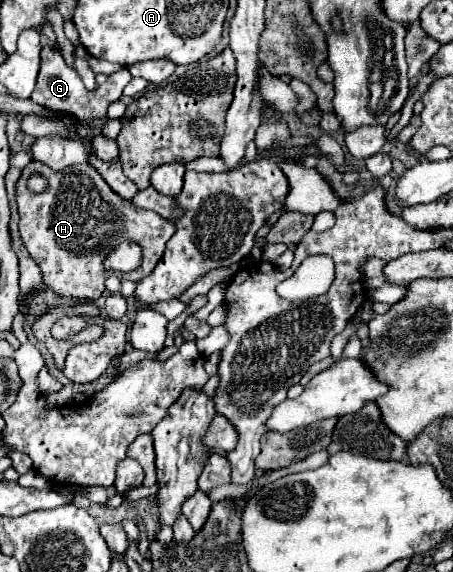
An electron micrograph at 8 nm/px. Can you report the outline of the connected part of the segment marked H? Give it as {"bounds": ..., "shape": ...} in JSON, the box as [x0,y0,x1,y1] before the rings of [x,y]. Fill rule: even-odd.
{"bounds":[16,163,176,301],"shape":[[[30,163],[18,181],[16,201],[20,211],[18,225],[22,241],[30,257],[38,263],[44,283],[60,295],[80,297],[84,301],[98,299],[106,289],[104,281],[110,275],[142,281],[152,273],[164,253],[166,241],[176,233],[174,223],[162,219],[158,213],[144,211],[132,201],[122,201],[122,197],[110,191],[102,175],[88,163],[74,165],[64,171],[50,171],[50,167],[44,167],[42,163]],[[34,173],[40,173],[48,181],[48,187],[40,195],[34,195],[28,189],[28,179]],[[28,215],[40,217],[28,225]],[[122,241],[134,241],[142,247],[142,267],[128,275],[108,271],[102,265],[106,255]]]}

